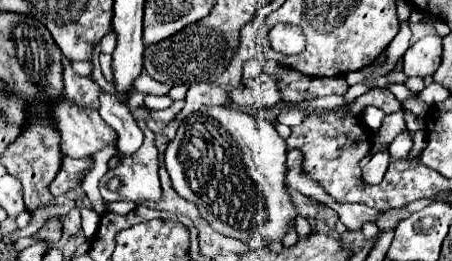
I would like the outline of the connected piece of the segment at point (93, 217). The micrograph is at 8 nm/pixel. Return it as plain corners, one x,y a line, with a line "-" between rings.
76,200
76,206
81,210
82,228
87,239
92,239
98,231
101,216
93,209
87,208
81,200

